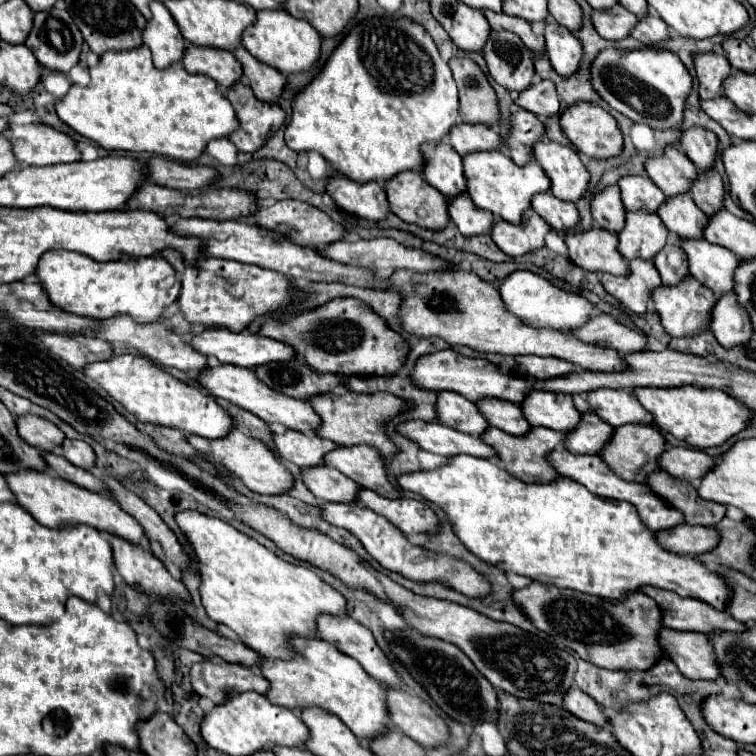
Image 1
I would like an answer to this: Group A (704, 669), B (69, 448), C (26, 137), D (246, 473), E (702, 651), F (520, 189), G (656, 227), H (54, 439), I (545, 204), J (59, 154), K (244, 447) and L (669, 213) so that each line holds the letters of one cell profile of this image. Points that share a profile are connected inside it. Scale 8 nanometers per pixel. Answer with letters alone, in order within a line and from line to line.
A E
B
C J
D K
F
G
H
I
L

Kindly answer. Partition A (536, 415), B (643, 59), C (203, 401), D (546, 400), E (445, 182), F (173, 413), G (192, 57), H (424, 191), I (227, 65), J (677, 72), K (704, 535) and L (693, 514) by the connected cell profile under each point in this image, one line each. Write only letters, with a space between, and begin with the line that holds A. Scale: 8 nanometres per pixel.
A D
B J
C F
E
G I
H
K
L

